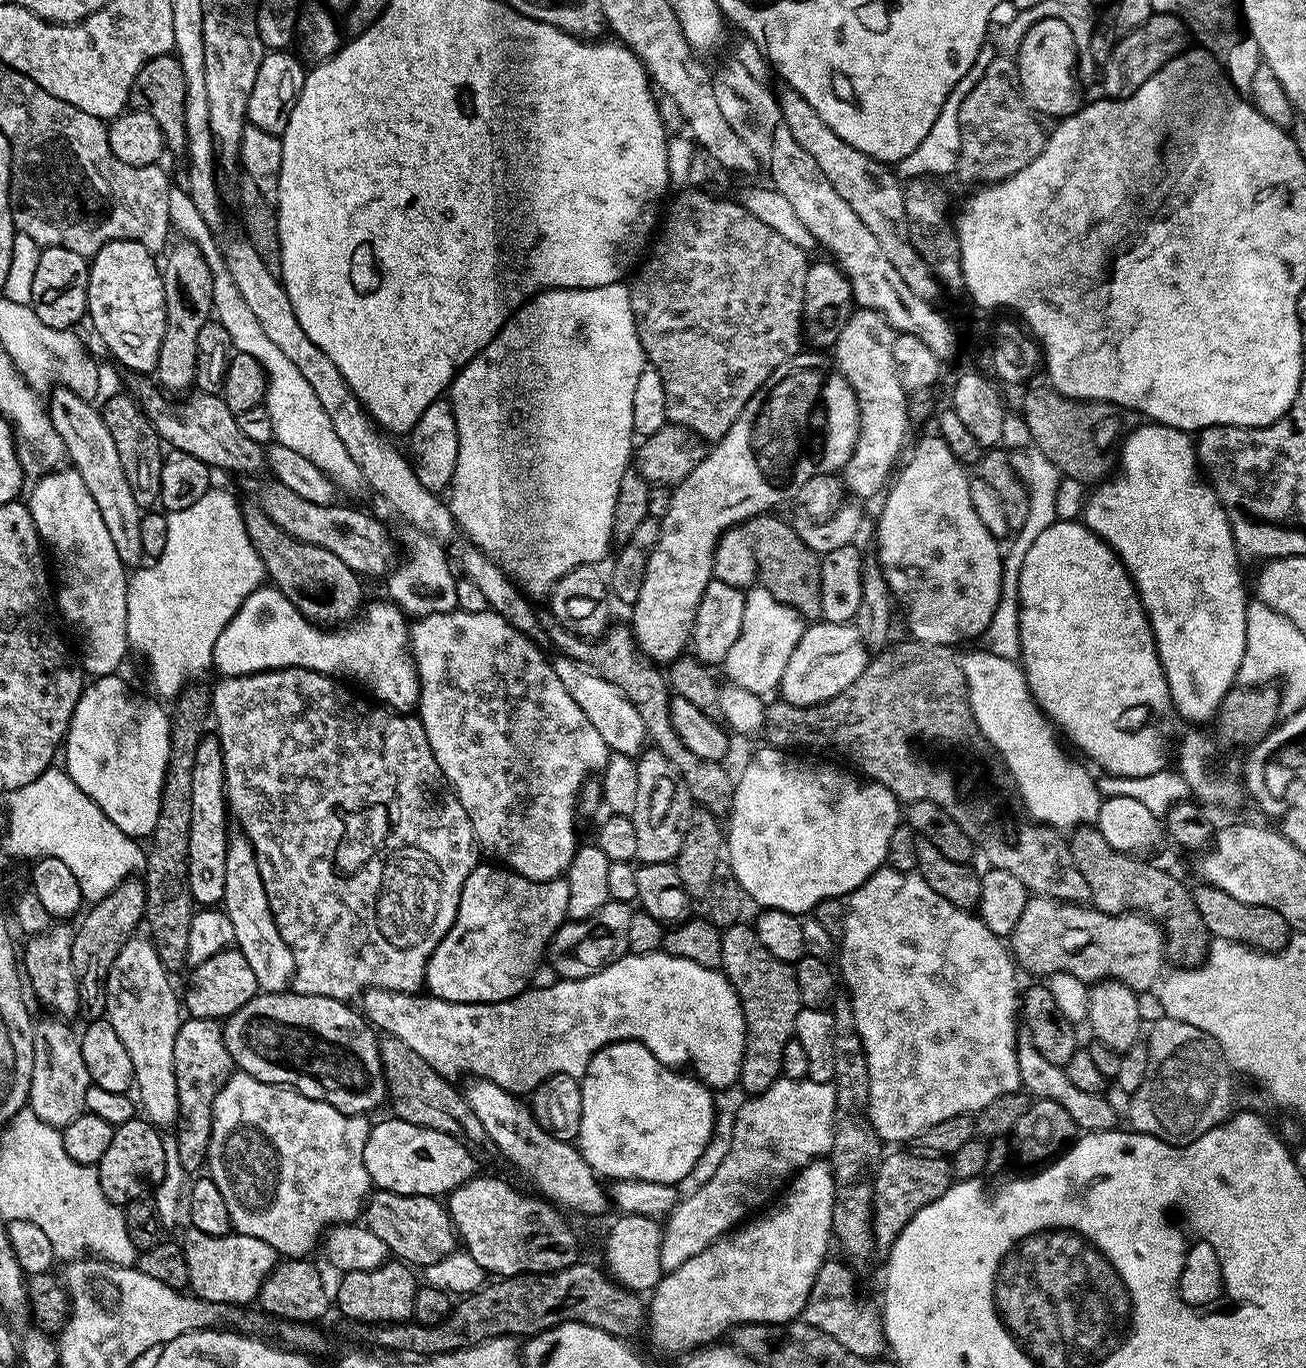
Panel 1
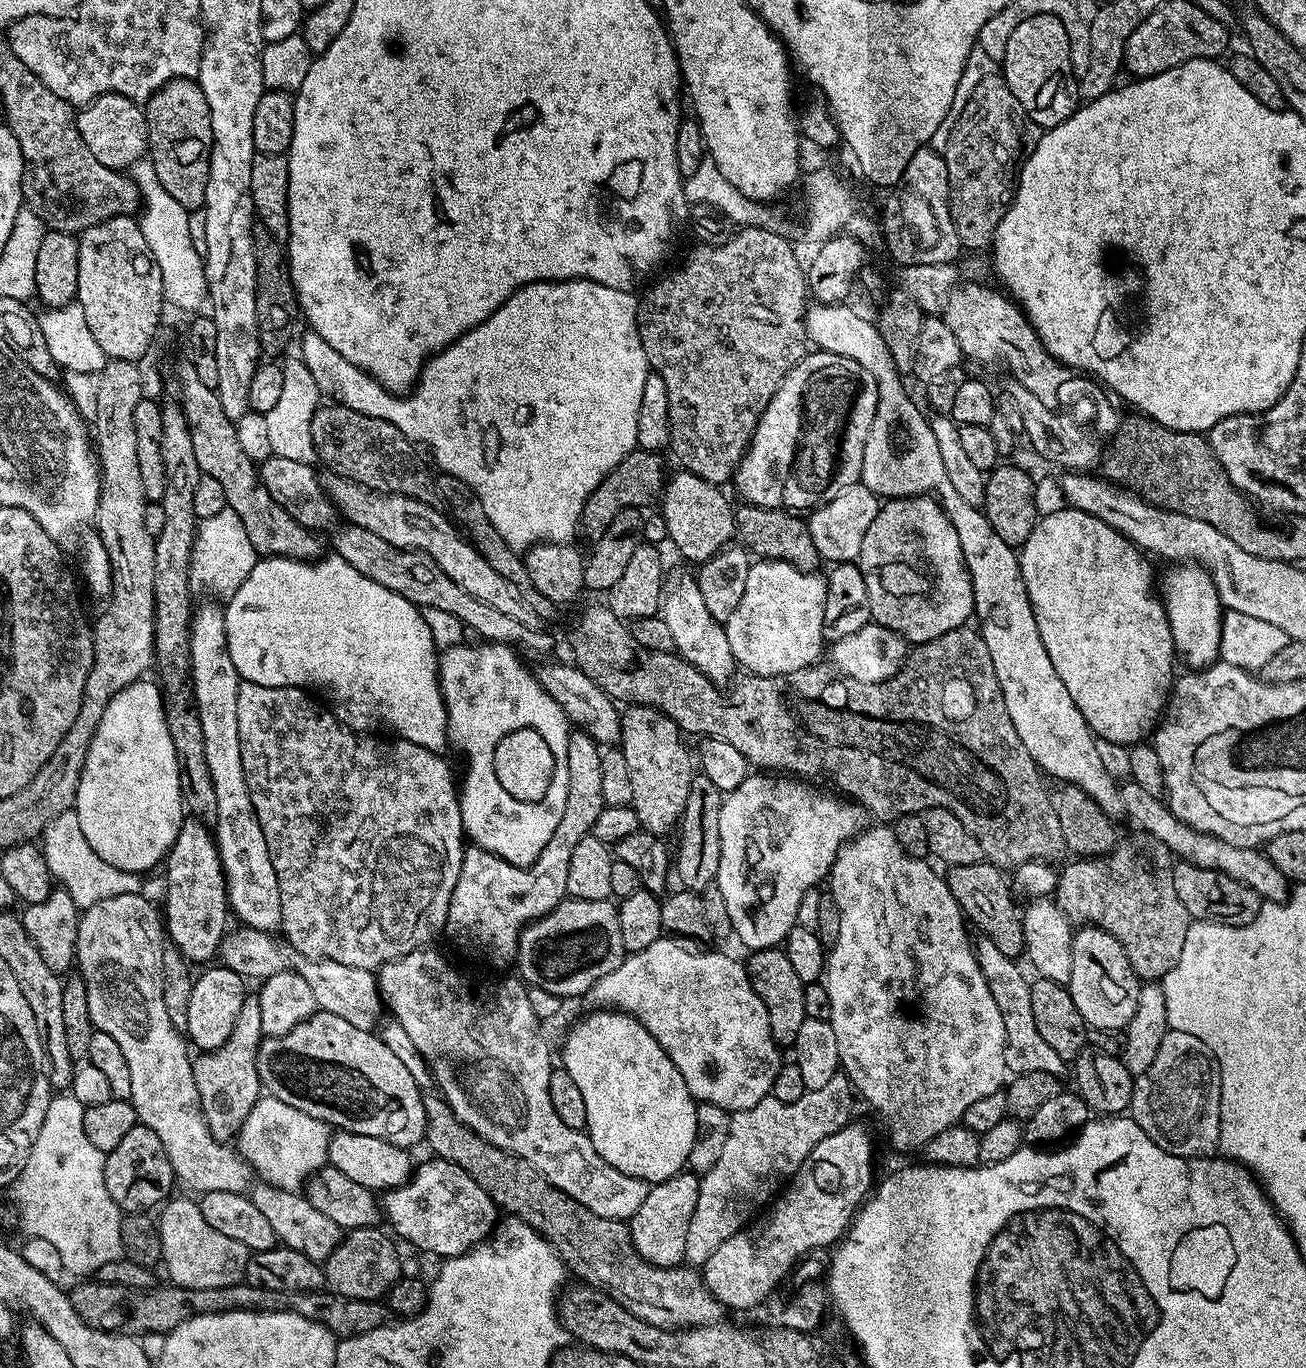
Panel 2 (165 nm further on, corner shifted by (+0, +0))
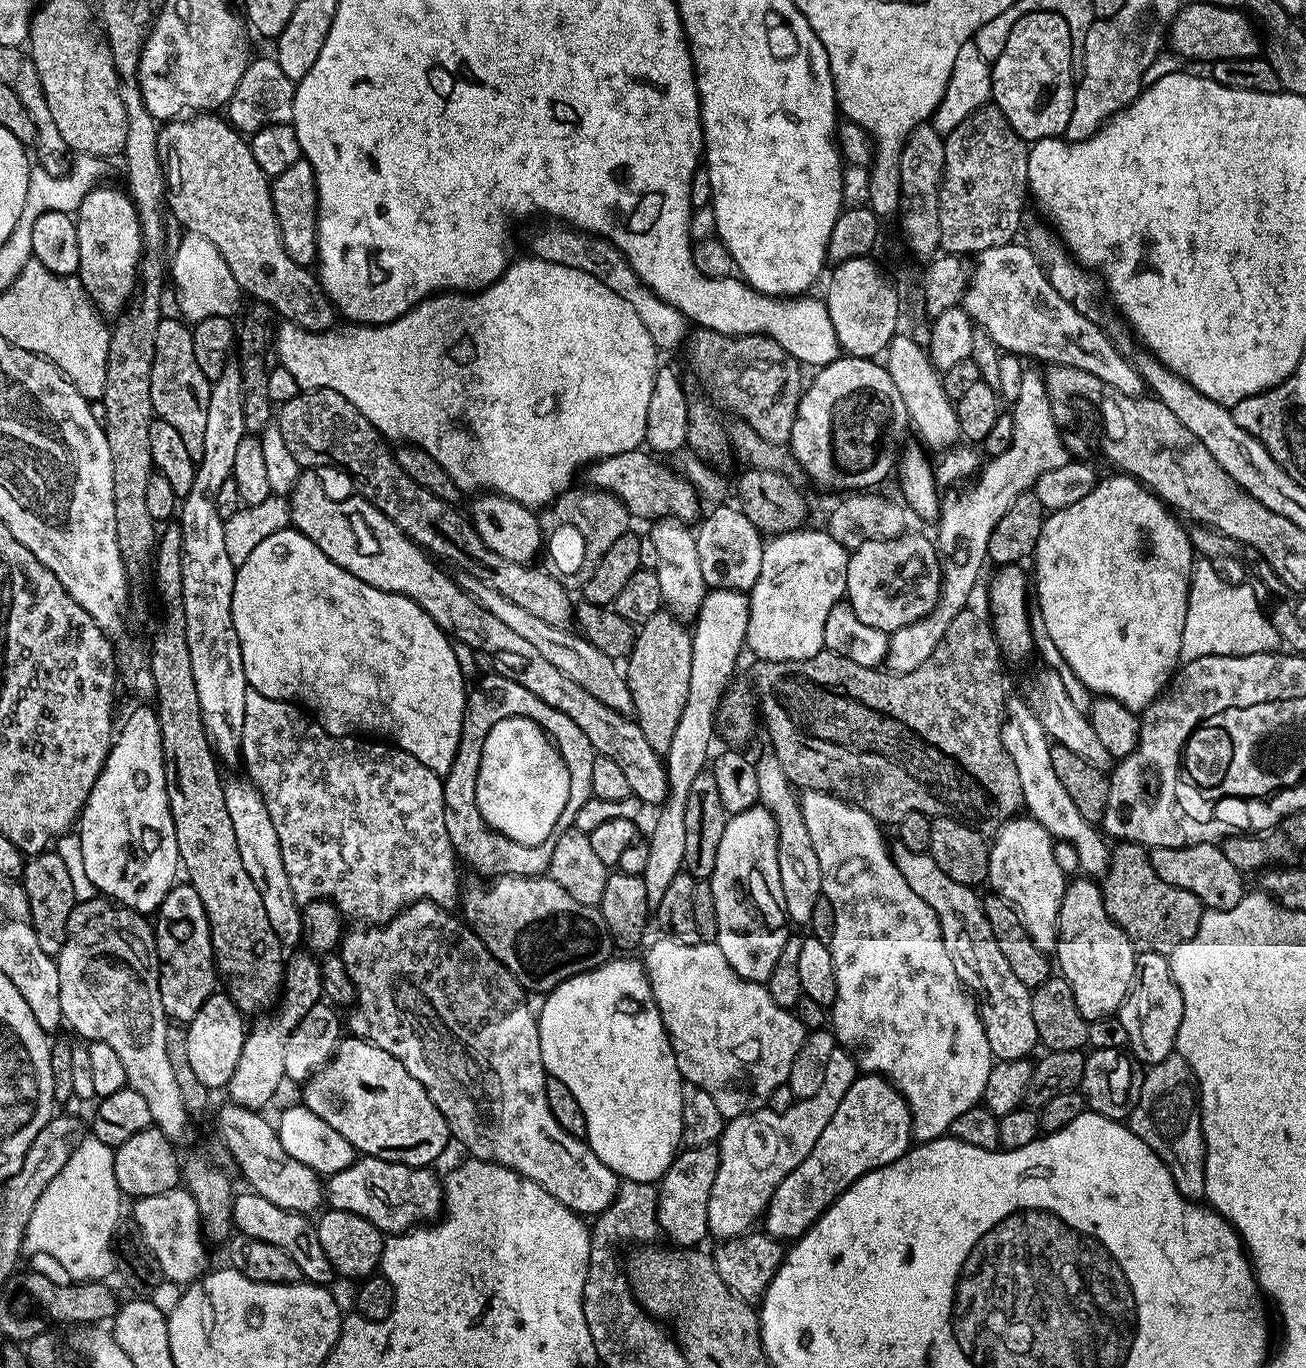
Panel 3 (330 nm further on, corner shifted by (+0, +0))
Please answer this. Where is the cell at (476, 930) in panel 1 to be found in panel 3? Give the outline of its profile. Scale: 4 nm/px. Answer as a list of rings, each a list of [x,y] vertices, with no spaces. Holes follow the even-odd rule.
[[[499,674],[481,675],[472,685],[467,693],[464,705],[462,734],[458,742],[458,754],[454,754],[454,766],[450,766],[450,770],[442,778],[444,782],[446,834],[452,843],[452,851],[456,853],[463,863],[465,860],[474,871],[481,872],[481,874],[476,873],[481,877],[543,876],[547,873],[550,866],[550,857],[554,855],[556,837],[563,834],[567,828],[574,828],[576,826],[579,808],[593,796],[592,768],[594,766],[594,758],[598,753],[594,750],[594,746],[590,746],[590,738],[586,738],[586,730],[582,730],[582,726],[576,725],[570,717],[562,714],[562,710],[554,710],[554,706],[549,706],[547,702],[542,702],[542,698],[537,698],[531,690],[526,690],[526,686],[520,686],[518,682],[510,682],[510,678]],[[515,716],[524,716],[527,720],[532,720],[536,723],[543,732],[547,732],[548,739],[556,745],[556,749],[558,749],[560,756],[564,759],[570,774],[570,794],[566,798],[566,806],[563,808],[562,814],[559,815],[558,822],[554,825],[552,836],[536,846],[524,846],[519,842],[511,841],[504,834],[495,832],[482,818],[482,814],[478,810],[478,802],[476,801],[476,793],[481,791],[482,788],[482,769],[480,763],[482,762],[482,746],[486,746],[486,734],[490,734],[490,730],[494,730],[494,726],[498,726],[498,722],[502,722],[506,718],[514,718]]]

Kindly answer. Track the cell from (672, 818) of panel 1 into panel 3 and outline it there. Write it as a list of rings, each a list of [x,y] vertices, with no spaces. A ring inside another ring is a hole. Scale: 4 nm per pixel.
[[[661,610],[650,614],[650,618],[644,624],[639,625],[636,641],[632,647],[632,653],[626,657],[626,675],[628,685],[630,686],[630,698],[634,702],[634,721],[642,730],[642,734],[646,737],[646,742],[650,742],[650,750],[654,750],[656,755],[664,758],[667,757],[670,750],[670,741],[674,738],[674,730],[678,730],[678,718],[682,718],[682,710],[686,706],[686,694],[690,694],[690,658],[692,657],[692,634],[689,625],[681,620],[675,612],[671,610]]]

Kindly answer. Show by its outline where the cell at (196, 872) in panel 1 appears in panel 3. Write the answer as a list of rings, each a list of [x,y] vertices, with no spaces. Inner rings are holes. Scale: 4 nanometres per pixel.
[[[177,882],[154,913],[156,956],[160,959],[160,997],[164,1015],[177,1025],[186,1026],[202,1010],[202,1002],[218,988],[212,935],[198,890],[187,882]]]

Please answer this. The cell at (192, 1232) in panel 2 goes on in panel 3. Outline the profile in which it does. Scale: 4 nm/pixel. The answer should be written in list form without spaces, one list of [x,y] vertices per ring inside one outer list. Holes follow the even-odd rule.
[[[177,1186],[166,1190],[166,1194],[141,1196],[135,1201],[131,1219],[142,1230],[146,1238],[146,1246],[158,1258],[158,1266],[164,1272],[164,1280],[187,1286],[193,1280],[200,1279],[209,1271],[208,1252],[204,1238],[204,1229],[200,1223],[198,1206],[188,1189]]]

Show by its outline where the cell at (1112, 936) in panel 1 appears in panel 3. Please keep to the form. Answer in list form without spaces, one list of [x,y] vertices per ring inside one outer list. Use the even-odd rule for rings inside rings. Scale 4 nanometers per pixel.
[[[1120,842],[1111,849],[1109,870],[1102,876],[1106,914],[1128,935],[1141,952],[1171,954],[1194,934],[1198,934],[1206,911],[1190,890],[1162,882],[1152,865],[1149,849],[1143,844]]]

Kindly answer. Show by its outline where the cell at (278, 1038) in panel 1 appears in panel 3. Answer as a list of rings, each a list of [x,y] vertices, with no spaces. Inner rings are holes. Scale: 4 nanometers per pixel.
[[[349,1035],[341,1039],[332,1059],[318,1069],[312,1075],[311,1082],[305,1083],[303,1088],[304,1107],[318,1114],[326,1126],[334,1126],[334,1130],[338,1130],[346,1142],[355,1146],[357,1153],[382,1158],[391,1164],[427,1168],[435,1165],[444,1147],[450,1144],[446,1118],[442,1118],[422,1082],[418,1082],[418,1078],[414,1078],[414,1074],[410,1074],[410,1070],[406,1070],[406,1066],[402,1066],[394,1054],[386,1054],[386,1050],[374,1046],[369,1040],[361,1040],[359,1036]]]

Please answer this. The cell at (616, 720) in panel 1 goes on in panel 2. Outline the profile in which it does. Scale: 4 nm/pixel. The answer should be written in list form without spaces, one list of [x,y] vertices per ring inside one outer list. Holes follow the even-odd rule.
[[[344,522],[341,525],[332,536],[332,544],[330,540],[331,551],[346,562],[350,562],[350,566],[354,566],[358,574],[366,574],[366,578],[378,582],[378,586],[386,586],[386,590],[394,590],[394,594],[406,598],[421,609],[434,608],[444,610],[447,614],[454,614],[464,626],[471,626],[478,630],[481,641],[509,646],[521,644],[528,652],[551,650],[550,633],[539,632],[539,627],[523,624],[518,618],[510,618],[496,607],[474,598],[474,594],[466,594],[466,590],[462,590],[462,586],[458,586],[458,582],[454,582],[442,571],[442,566],[438,566],[438,562],[434,562],[434,558],[430,558],[424,552],[394,546],[385,539],[378,538],[378,534],[370,534],[370,530],[362,530],[362,526],[357,524]]]

